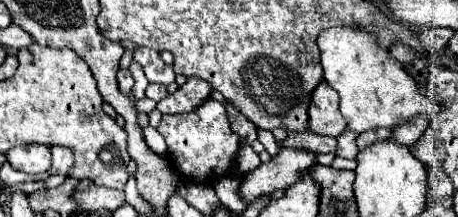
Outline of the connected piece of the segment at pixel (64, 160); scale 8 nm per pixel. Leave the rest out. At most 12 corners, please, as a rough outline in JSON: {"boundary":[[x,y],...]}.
{"boundary":[[52,147],[50,175],[66,175],[74,155],[66,147]]}

